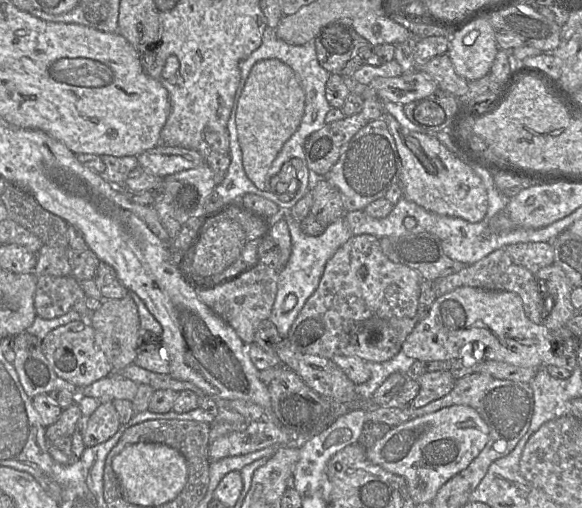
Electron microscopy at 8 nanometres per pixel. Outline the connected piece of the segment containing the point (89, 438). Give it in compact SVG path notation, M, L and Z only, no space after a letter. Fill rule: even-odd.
M104 400L87 420L82 421L85 421L83 442L86 447L106 442L121 426L112 400Z

